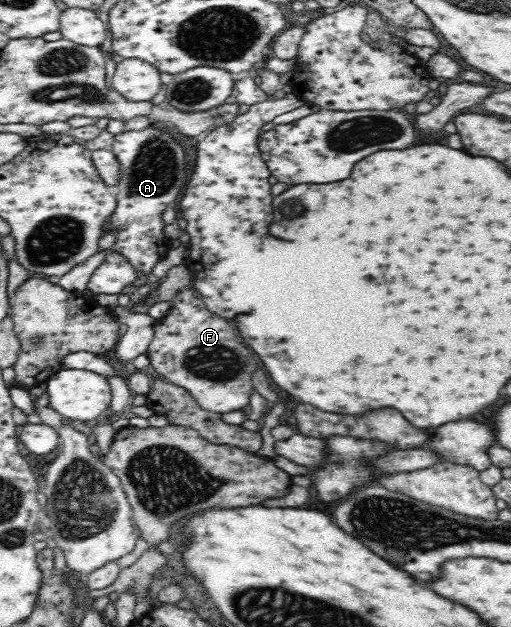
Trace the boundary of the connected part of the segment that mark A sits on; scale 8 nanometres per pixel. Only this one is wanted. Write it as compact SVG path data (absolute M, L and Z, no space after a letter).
M150 124L143 130L128 130L114 135L111 151L118 159L120 177L115 186L111 187L115 191L116 206L105 224L105 232L118 230L117 240L111 246L112 250L125 257L136 271L140 270L148 275L174 245L172 240L164 235L165 224L162 221L162 213L168 208L168 204L172 204L180 196L182 188L186 186L184 178L188 176L188 172L184 148L174 138L170 129Z

